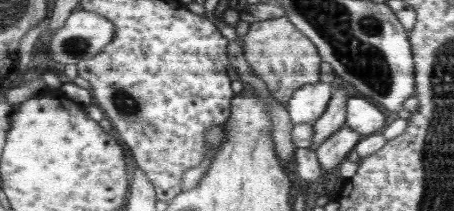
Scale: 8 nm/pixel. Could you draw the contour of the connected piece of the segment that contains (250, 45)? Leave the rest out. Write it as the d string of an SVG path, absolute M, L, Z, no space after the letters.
M286 16L254 22L249 25L248 32L242 37L245 44L243 58L252 66L252 72L266 82L273 98L288 102L300 86L319 81L320 55L307 38Z

